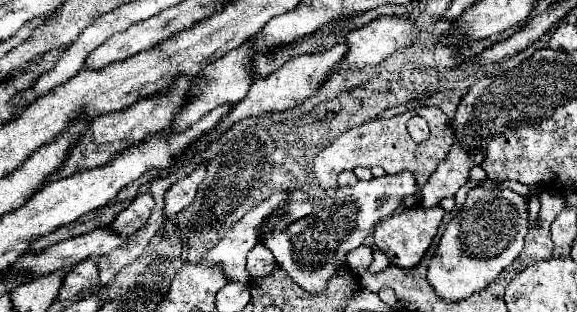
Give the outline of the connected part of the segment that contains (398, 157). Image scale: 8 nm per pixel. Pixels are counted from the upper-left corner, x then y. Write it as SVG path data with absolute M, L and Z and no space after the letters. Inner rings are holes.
M417 107L417 109L409 109L401 115L395 115L391 119L373 119L369 123L363 123L355 129L341 133L327 149L323 149L315 157L315 161L313 161L315 177L323 189L329 189L329 187L337 185L337 175L345 169L381 167L381 169L385 169L385 173L399 173L399 171L407 169L415 175L417 187L421 189L427 183L427 179L431 177L431 173L437 169L437 165L445 159L445 155L453 143L455 143L455 133L451 133L447 115L439 107ZM413 115L425 117L431 127L431 135L423 143L415 143L407 133L407 121Z

